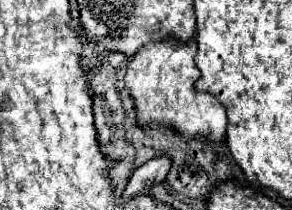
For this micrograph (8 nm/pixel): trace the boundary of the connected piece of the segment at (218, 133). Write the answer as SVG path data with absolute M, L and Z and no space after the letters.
M165 39L163 43L145 45L127 65L125 89L135 101L135 119L139 125L165 125L177 131L183 139L203 139L219 145L225 139L227 115L217 97L209 93L197 93L193 83L199 79L195 65L197 45L195 39L189 45Z

